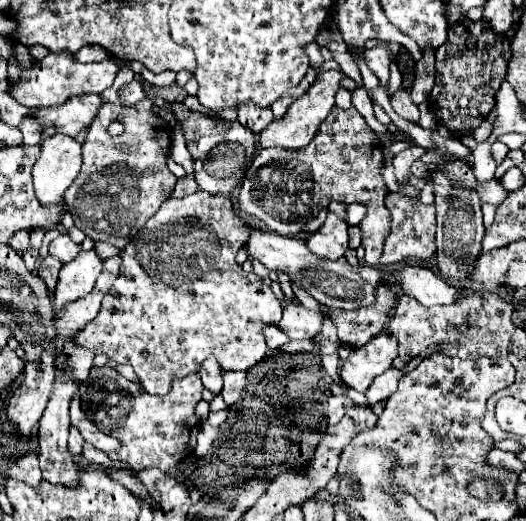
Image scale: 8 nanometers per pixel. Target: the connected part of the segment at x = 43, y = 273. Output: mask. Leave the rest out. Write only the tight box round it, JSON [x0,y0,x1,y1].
[37,255,63,289]

